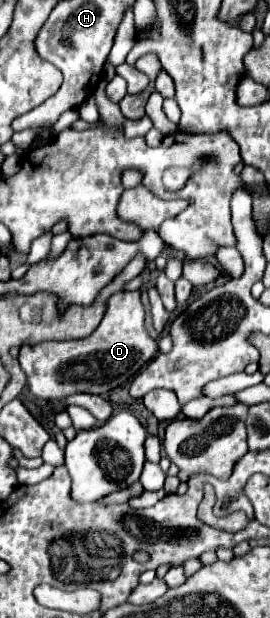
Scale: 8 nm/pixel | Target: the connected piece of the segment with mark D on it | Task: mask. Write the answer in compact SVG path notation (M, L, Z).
M135 290L119 292L109 298L107 312L91 336L71 342L23 345L18 361L27 374L27 386L35 398L63 400L77 392L105 394L121 386L131 376L135 376L157 352L157 340L153 340L145 330L145 308L141 304L141 292Z

